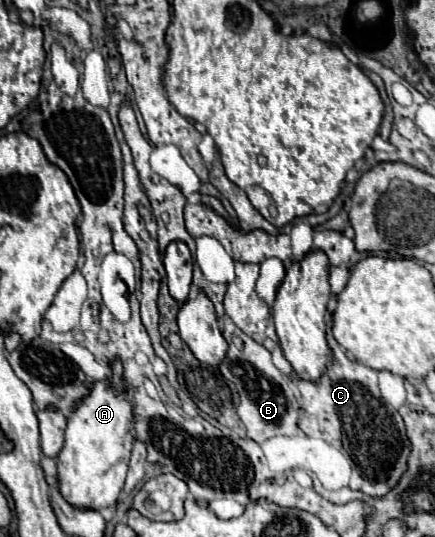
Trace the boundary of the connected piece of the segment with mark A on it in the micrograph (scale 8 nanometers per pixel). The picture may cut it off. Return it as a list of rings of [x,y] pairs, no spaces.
[[[119,360],[113,362],[113,382],[105,386],[103,382],[95,382],[91,386],[91,394],[75,408],[69,418],[65,432],[65,446],[59,454],[57,462],[57,480],[59,494],[79,510],[101,510],[113,506],[123,490],[123,482],[127,476],[131,446],[133,446],[133,414],[131,404],[125,400],[123,388],[123,366]]]

